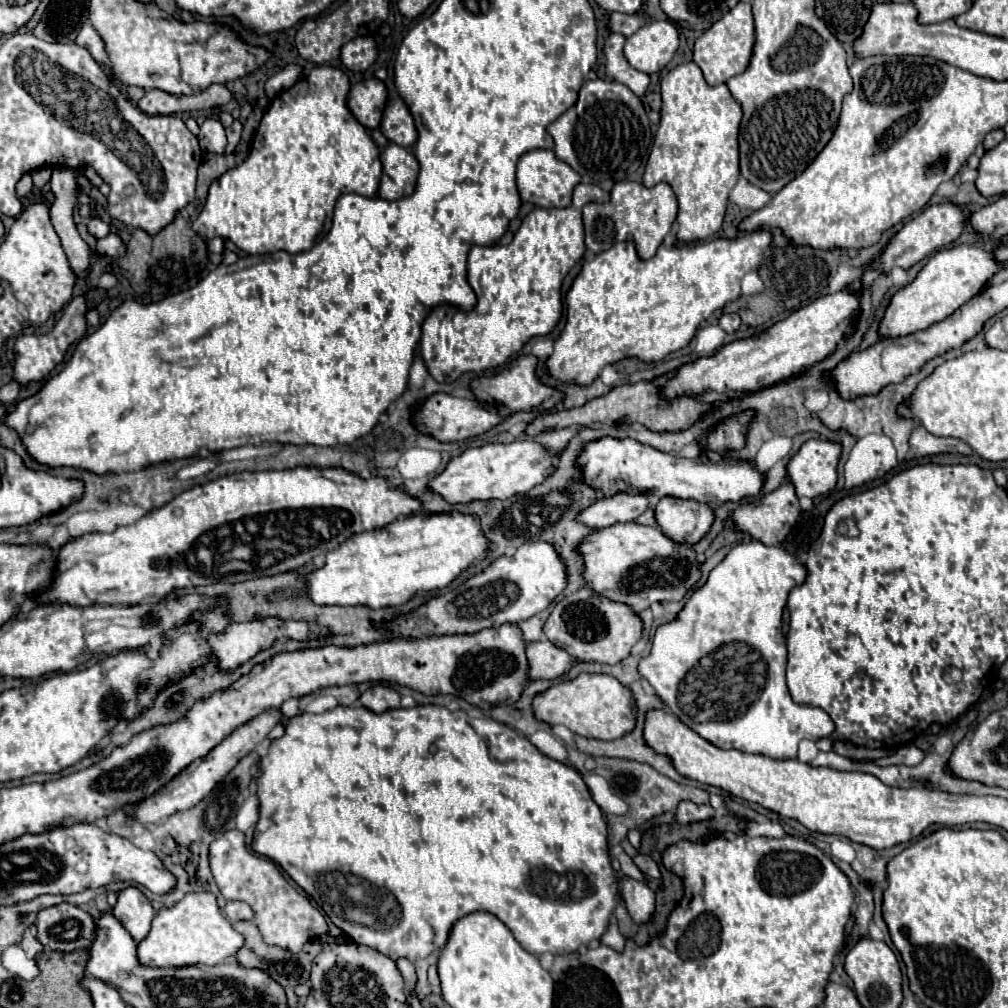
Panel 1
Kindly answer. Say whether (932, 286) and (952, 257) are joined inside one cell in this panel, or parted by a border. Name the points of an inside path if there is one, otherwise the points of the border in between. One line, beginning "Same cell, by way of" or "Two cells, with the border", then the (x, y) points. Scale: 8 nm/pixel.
Same cell, by way of (944, 284)

